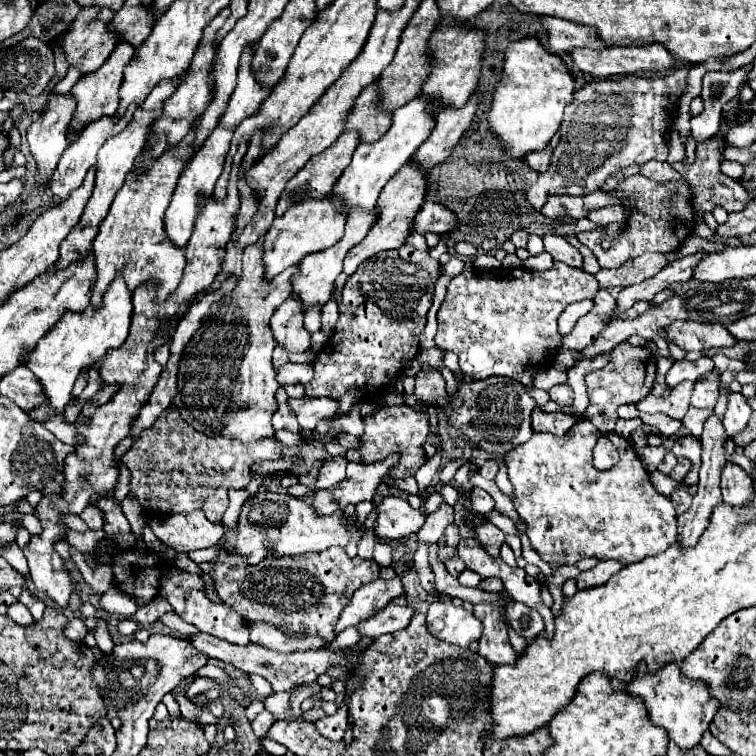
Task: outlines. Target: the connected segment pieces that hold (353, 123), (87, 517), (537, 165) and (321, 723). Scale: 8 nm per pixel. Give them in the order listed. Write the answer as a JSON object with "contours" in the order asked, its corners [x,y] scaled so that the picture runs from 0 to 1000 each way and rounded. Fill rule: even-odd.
{"contours":[[[[491,108],[470,132],[467,148],[459,156],[459,172],[472,172],[478,188],[499,188],[515,172],[517,151],[499,143],[499,108]]],[[[126,669],[112,672],[112,677],[107,677],[107,685],[112,688],[112,693],[115,693],[120,701],[136,698],[136,680],[134,680],[134,675],[128,675]]],[[[724,193],[721,198],[702,201],[700,206],[694,206],[694,212],[697,212],[697,217],[700,217],[705,225],[710,225],[710,228],[721,228],[721,225],[726,222],[726,217],[729,217],[729,206],[731,206],[731,196]]],[[[451,931],[440,947],[430,947],[430,950],[419,952],[417,960],[435,979],[451,979],[459,966],[459,944],[462,944],[462,934]]]]}

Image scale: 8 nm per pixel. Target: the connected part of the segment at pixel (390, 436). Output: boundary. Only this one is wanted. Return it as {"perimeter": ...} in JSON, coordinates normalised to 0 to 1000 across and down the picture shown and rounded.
{"perimeter":[[[507,537],[501,540],[499,548],[480,553],[483,558],[483,574],[478,577],[478,590],[475,598],[485,614],[507,608],[522,598],[530,601],[528,614],[515,624],[522,632],[538,632],[554,622],[554,616],[562,611],[562,598],[560,587],[567,574],[567,550],[565,545],[554,542],[549,545],[544,537]]]}

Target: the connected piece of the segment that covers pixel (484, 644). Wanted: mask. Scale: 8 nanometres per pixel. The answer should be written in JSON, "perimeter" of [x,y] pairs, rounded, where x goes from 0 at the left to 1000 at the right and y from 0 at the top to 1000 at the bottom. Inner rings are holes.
{"perimeter":[[[636,796],[626,804],[626,812],[639,823],[634,865],[652,881],[679,878],[679,873],[684,873],[684,865],[673,852],[673,841],[660,802],[663,802],[660,796]]]}

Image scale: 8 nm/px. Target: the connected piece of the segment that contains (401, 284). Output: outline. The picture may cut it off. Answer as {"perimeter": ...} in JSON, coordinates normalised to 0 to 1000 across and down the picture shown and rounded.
{"perimeter":[[[546,310],[530,328],[525,328],[525,331],[512,331],[512,333],[501,333],[499,339],[485,341],[485,344],[472,354],[472,360],[470,360],[467,365],[462,365],[462,370],[459,370],[459,376],[456,376],[456,381],[454,381],[454,386],[451,386],[454,397],[451,397],[451,402],[448,402],[448,423],[446,423],[446,429],[443,429],[443,442],[435,447],[435,455],[430,455],[430,460],[417,471],[417,476],[414,476],[414,489],[417,489],[417,495],[414,495],[414,503],[403,511],[403,524],[409,524],[409,526],[440,526],[440,529],[448,532],[446,545],[443,545],[438,553],[425,556],[425,561],[419,561],[417,569],[422,571],[425,579],[430,579],[430,577],[435,574],[438,558],[440,558],[443,550],[462,548],[464,540],[467,540],[467,534],[472,534],[472,532],[478,532],[478,529],[483,529],[483,526],[496,526],[496,524],[501,524],[501,521],[485,521],[485,519],[501,519],[501,516],[512,513],[512,511],[515,511],[515,503],[517,503],[517,500],[522,503],[525,495],[552,471],[552,466],[554,466],[554,442],[557,442],[557,437],[562,434],[565,413],[567,413],[567,407],[570,407],[570,402],[573,402],[573,381],[575,381],[575,373],[578,373],[578,368],[581,368],[581,360],[583,360],[583,352],[581,352],[578,344],[573,344],[573,341],[567,339],[567,328],[565,328],[565,323],[562,323],[562,312],[560,312],[560,310]]]}

